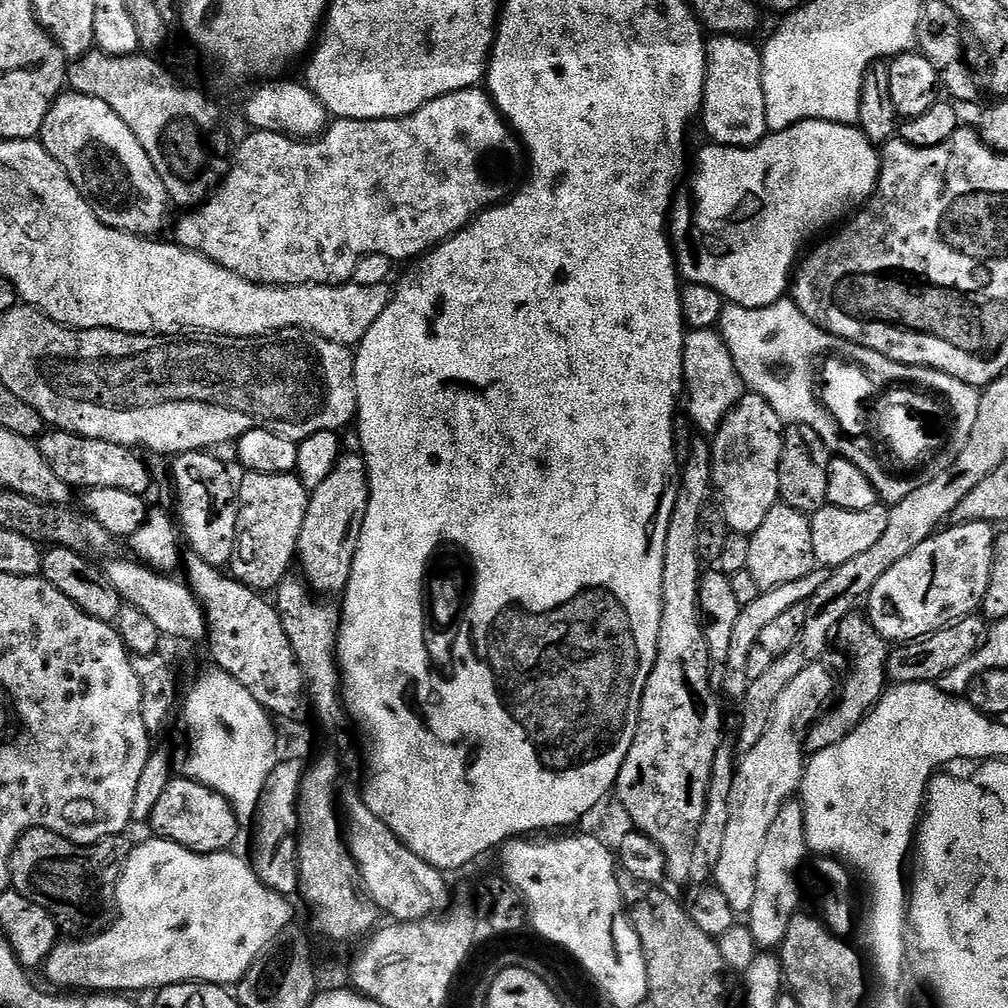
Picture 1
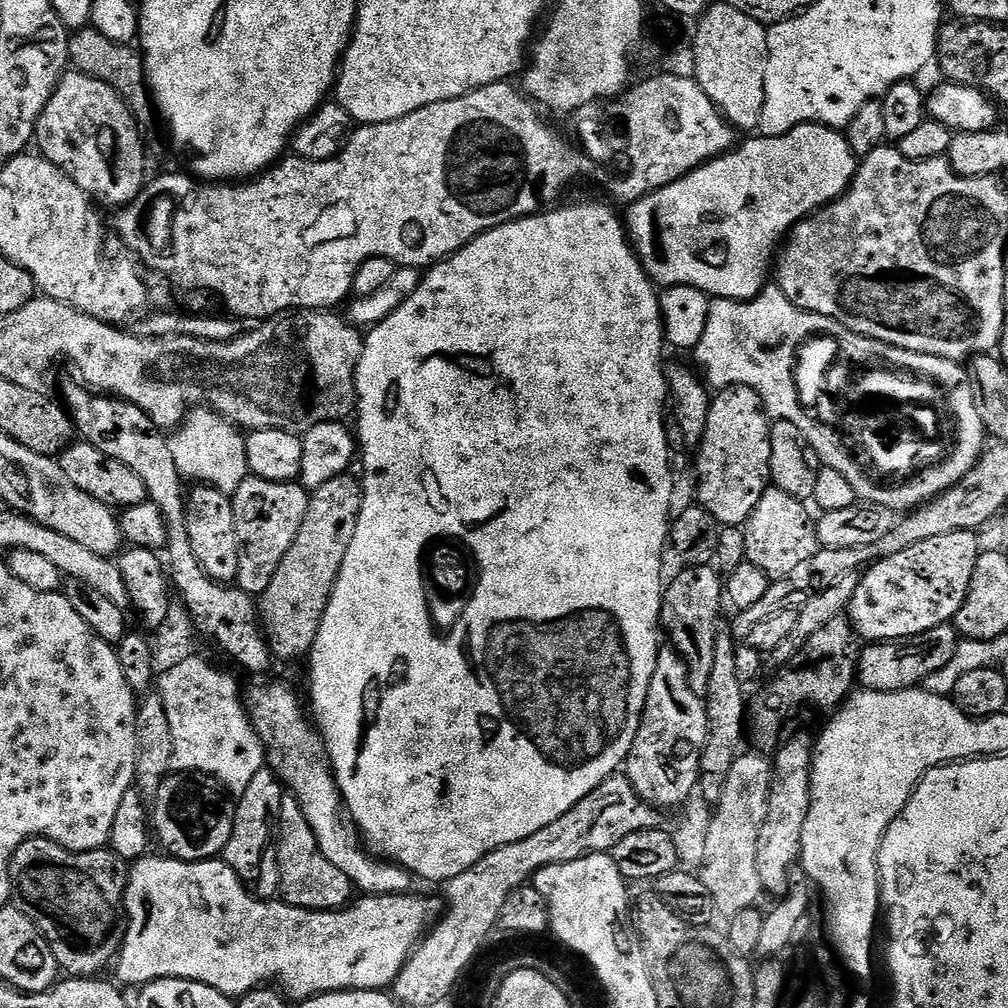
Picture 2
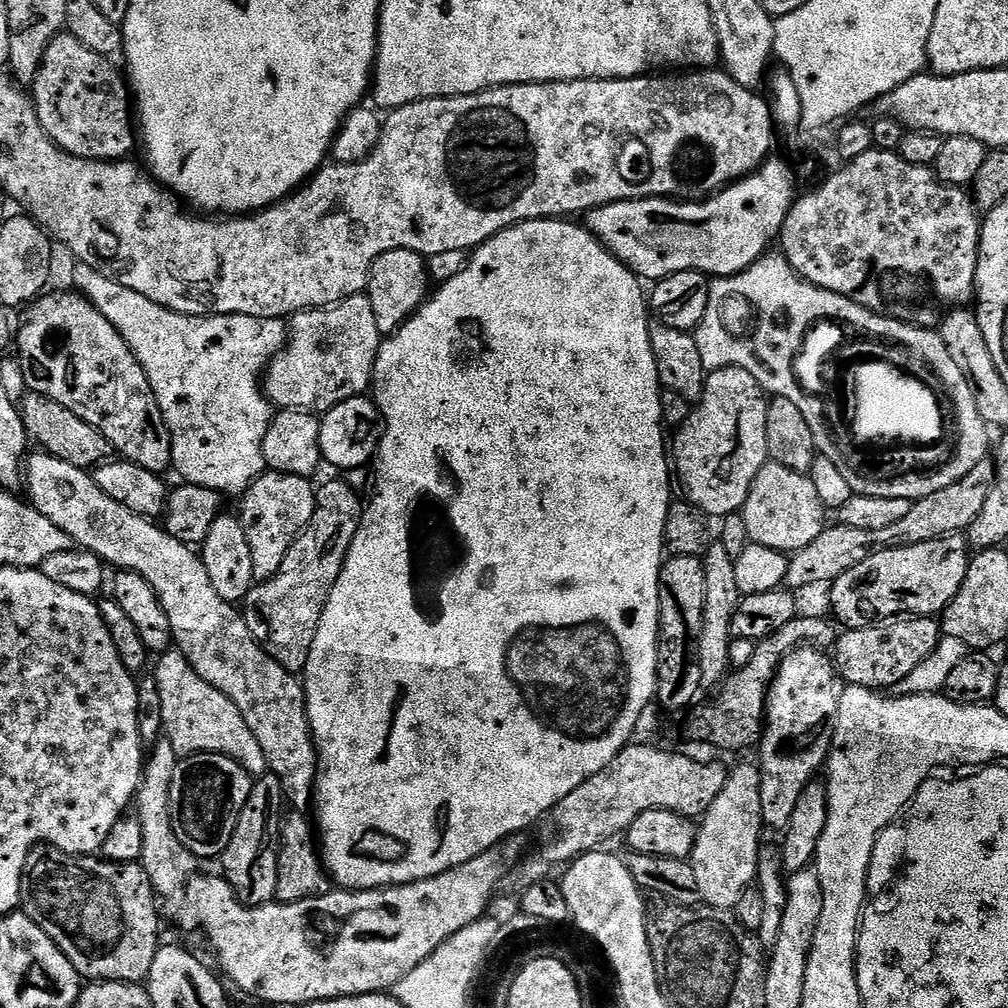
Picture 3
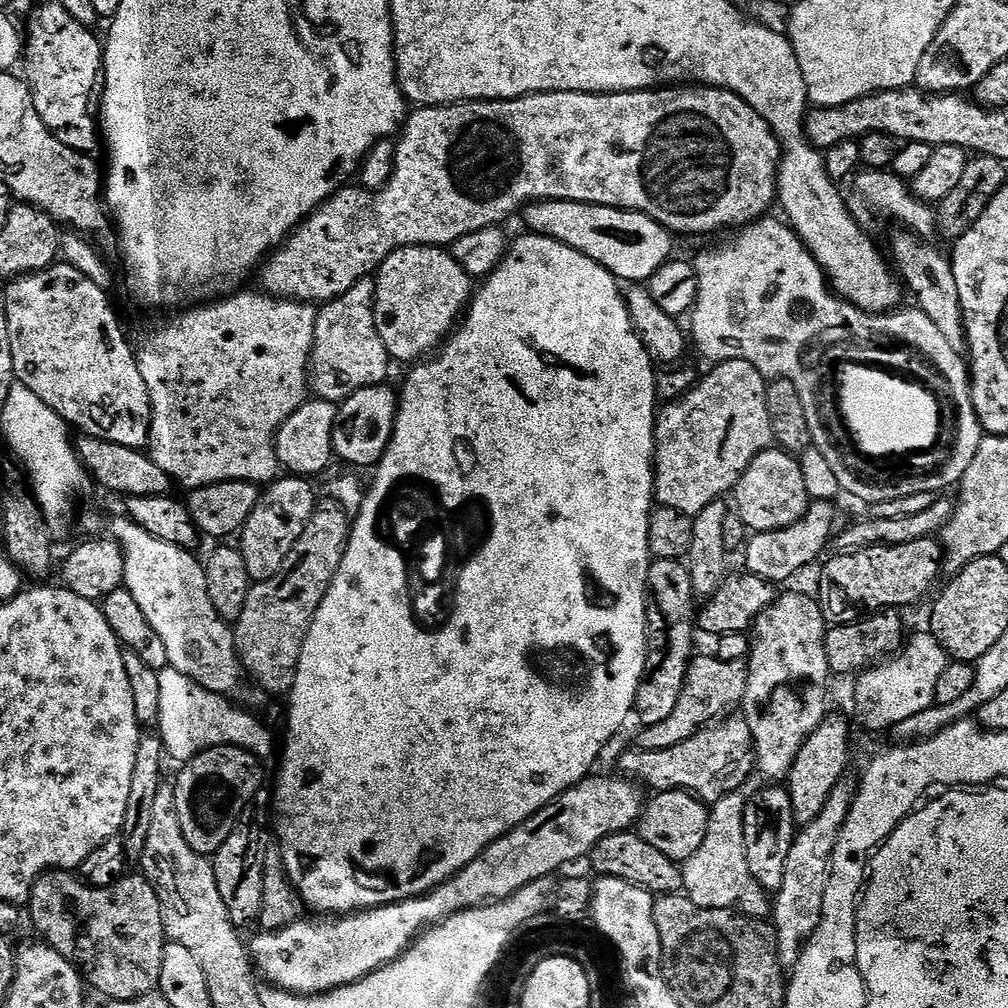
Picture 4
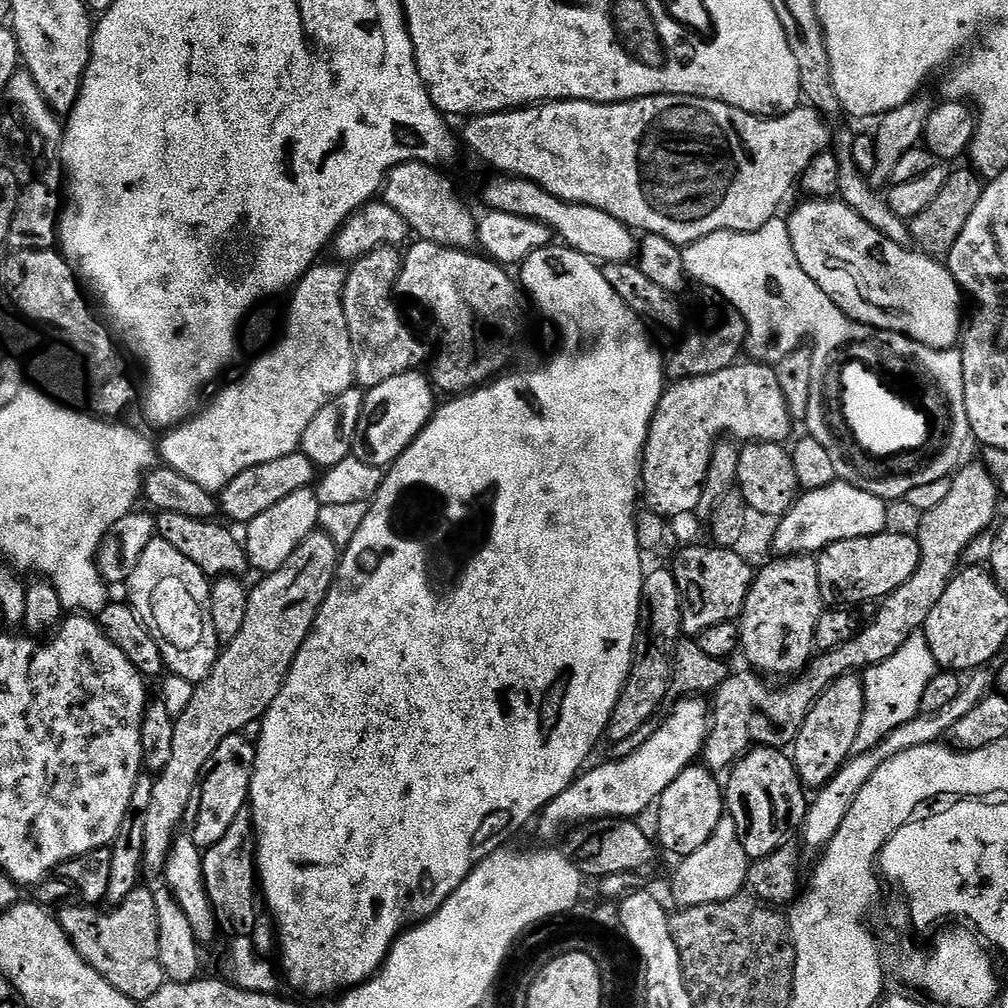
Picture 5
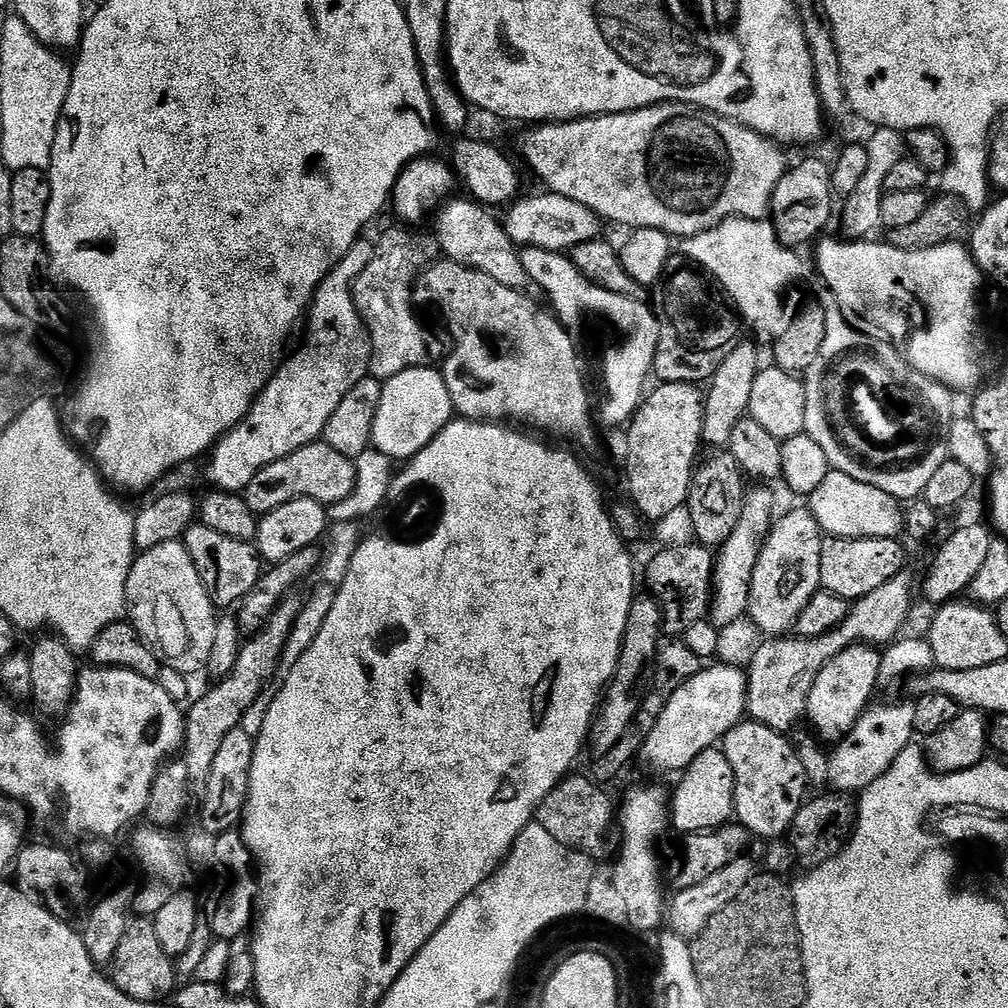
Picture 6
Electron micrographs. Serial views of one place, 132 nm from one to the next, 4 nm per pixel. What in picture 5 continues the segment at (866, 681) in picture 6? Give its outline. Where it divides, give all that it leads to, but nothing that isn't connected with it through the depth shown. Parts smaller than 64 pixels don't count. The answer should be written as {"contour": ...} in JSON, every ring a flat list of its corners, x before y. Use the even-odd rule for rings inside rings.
{"contour":[[853,674,838,678,824,691,822,698,814,704,790,755,796,762,796,773,800,775,805,789,819,790,831,782,834,774,853,755,852,747,858,738,858,726,862,726,864,713,864,681]]}

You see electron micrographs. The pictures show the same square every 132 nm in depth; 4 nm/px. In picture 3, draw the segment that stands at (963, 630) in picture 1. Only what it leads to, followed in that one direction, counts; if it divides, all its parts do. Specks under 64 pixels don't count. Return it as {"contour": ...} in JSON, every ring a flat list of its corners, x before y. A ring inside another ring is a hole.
{"contour":[[908,616,891,622,872,622,862,628,841,631,834,645,836,675,848,686,873,690,895,689,902,678,906,678,906,674,914,671,925,658,930,658,941,635,941,621,931,616]]}

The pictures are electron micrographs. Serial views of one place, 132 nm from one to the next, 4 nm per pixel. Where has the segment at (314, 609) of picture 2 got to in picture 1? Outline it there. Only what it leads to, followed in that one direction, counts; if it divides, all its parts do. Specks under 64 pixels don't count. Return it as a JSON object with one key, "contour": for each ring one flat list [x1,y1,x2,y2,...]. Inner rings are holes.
{"contour":[[341,455,334,470,326,474,326,482,311,489,308,498,306,518,302,522,302,534,298,538,296,551,299,571,308,587,317,594,343,593,350,582,354,554,358,550,362,526,366,522,370,498,368,468,363,455,355,455]]}

